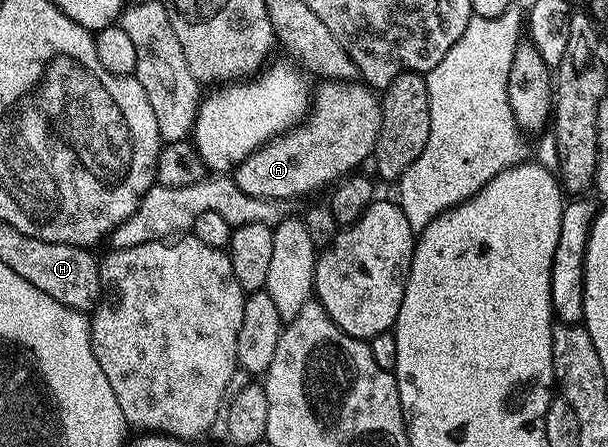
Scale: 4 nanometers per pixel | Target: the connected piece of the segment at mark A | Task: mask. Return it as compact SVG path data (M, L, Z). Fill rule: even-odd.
M321 80L317 85L310 97L308 115L295 129L268 141L235 166L235 183L246 195L273 201L304 197L323 185L339 182L373 156L380 134L381 98L359 80Z

